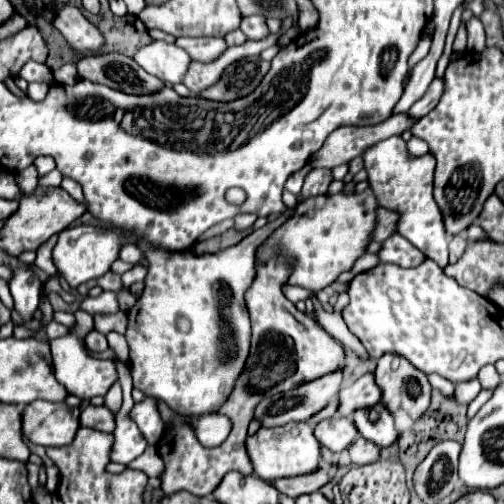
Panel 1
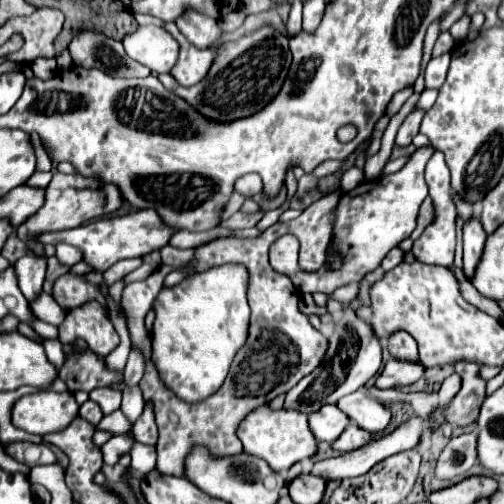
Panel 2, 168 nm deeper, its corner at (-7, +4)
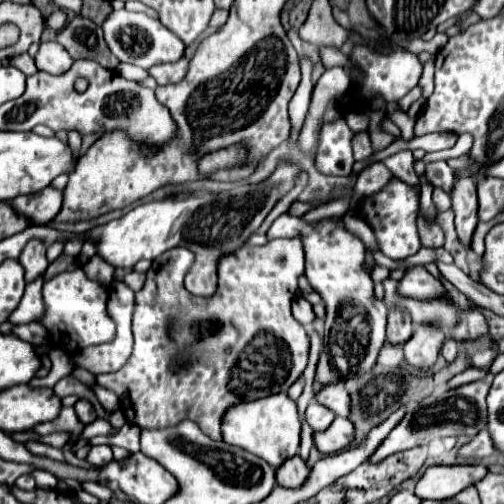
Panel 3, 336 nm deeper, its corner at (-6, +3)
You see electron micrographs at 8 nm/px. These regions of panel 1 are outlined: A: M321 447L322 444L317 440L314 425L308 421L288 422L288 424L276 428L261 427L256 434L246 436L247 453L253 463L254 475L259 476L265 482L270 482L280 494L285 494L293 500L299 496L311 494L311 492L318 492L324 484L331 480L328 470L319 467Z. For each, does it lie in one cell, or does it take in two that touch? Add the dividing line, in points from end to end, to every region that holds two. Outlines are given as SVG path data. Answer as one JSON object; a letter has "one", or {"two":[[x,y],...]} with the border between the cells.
{"A":{"two":[[320,467],[308,474],[280,477],[270,483]]}}

